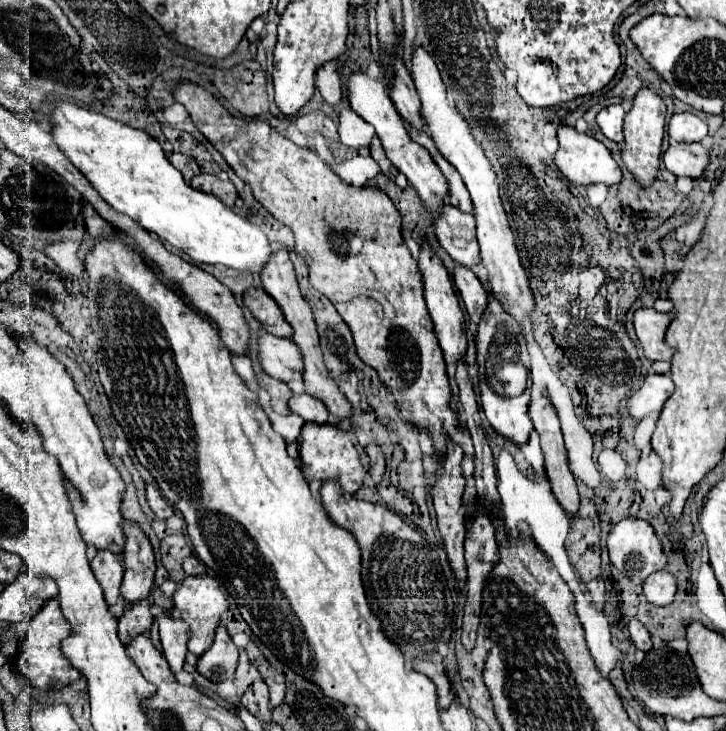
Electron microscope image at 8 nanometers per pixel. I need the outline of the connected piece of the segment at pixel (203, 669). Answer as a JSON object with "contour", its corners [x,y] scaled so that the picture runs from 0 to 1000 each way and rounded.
{"contour":[[[302,856],[293,884],[271,900],[271,919],[296,936],[321,930],[326,900],[329,900],[326,884],[318,878],[313,862]]]}

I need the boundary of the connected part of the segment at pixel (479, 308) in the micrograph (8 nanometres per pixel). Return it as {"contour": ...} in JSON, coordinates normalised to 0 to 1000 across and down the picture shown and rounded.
{"contour":[[[629,364],[627,367],[627,391],[640,413],[643,430],[649,435],[652,443],[660,443],[668,421],[671,421],[671,399],[663,391],[663,386],[657,383],[657,378],[652,375],[652,369]]]}

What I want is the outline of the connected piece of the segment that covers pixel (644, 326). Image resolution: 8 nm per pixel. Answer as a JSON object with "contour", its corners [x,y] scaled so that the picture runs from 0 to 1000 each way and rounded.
{"contour":[[[880,421],[875,427],[872,443],[880,460],[880,468],[888,479],[888,487],[899,495],[905,492],[924,492],[927,476],[916,471],[916,451],[924,443],[927,430],[905,427],[902,421]]]}

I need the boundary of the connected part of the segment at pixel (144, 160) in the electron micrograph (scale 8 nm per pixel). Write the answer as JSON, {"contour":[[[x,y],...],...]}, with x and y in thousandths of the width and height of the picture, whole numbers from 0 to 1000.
{"contour":[[[76,137],[70,172],[76,200],[125,249],[147,279],[194,304],[200,315],[252,342],[269,358],[310,361],[354,375],[365,356],[371,356],[376,339],[360,312],[307,282],[296,268],[255,252],[249,235],[227,216],[219,194],[197,178],[186,178],[92,137]]]}

